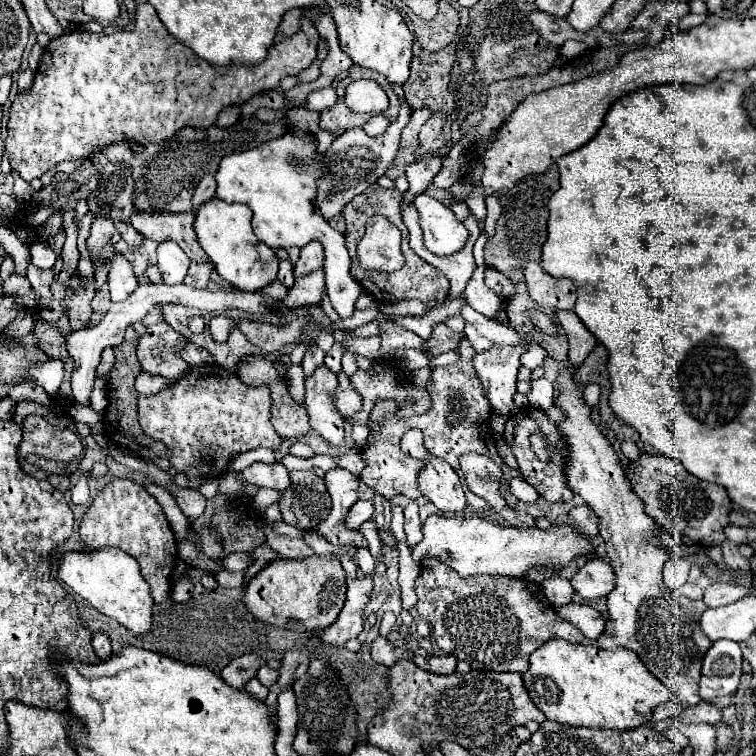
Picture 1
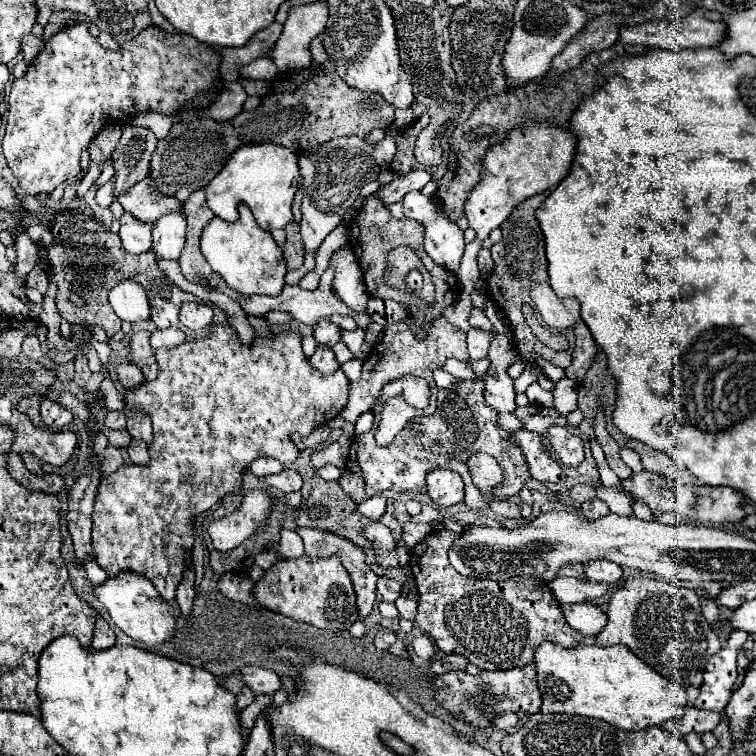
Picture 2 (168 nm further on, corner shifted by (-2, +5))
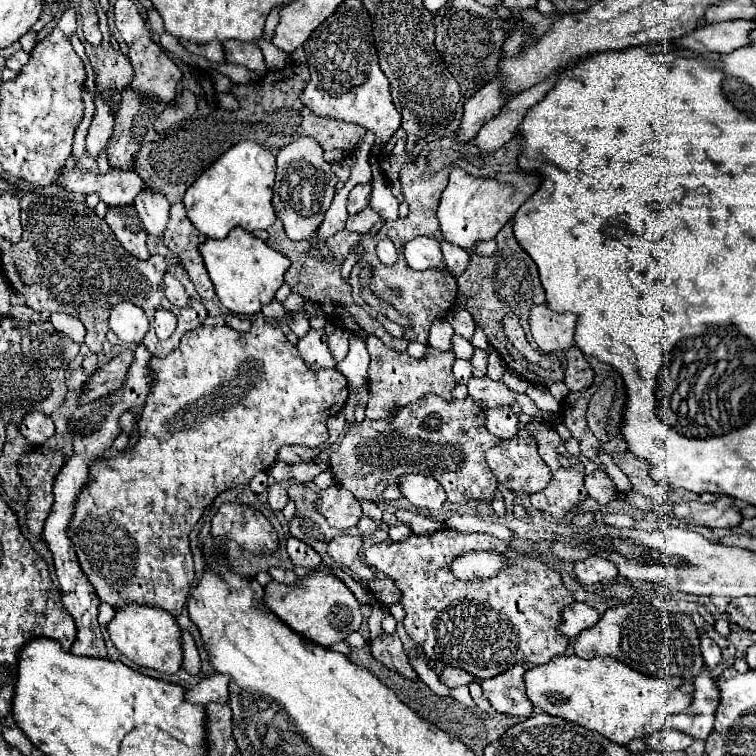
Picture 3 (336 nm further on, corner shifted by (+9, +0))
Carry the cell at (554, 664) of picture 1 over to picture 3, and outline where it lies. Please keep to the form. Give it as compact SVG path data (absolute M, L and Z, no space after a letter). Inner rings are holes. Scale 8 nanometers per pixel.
M559 655L545 665L535 665L525 671L527 697L545 713L563 717L585 729L597 731L611 739L613 743L627 745L635 737L647 737L661 727L665 721L689 707L691 695L681 693L681 689L647 675L637 673L625 663L611 657L581 659L577 655ZM629 689L629 701L625 697Z

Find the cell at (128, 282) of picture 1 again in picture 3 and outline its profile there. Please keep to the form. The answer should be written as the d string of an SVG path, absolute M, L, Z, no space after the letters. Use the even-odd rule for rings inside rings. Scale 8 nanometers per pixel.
M121 301L111 307L109 327L123 343L141 343L149 329L149 319L141 307Z

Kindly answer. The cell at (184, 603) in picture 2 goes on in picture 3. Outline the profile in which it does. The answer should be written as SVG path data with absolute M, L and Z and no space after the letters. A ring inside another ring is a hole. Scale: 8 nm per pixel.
M181 629L181 649L183 649L183 665L189 673L199 673L199 653L195 647L195 641L187 629Z

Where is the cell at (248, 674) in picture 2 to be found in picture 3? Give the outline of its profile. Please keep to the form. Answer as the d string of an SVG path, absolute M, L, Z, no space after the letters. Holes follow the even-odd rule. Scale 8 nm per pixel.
M211 675L207 679L201 679L199 685L195 685L191 691L185 695L187 701L191 703L227 703L229 701L229 675Z

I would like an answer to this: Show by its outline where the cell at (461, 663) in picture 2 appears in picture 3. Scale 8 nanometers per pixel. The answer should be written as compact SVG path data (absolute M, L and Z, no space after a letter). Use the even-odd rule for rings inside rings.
M443 667L441 675L439 675L441 683L445 683L447 687L459 687L459 685L469 685L473 679L473 675L469 675L467 671L459 669L459 667Z

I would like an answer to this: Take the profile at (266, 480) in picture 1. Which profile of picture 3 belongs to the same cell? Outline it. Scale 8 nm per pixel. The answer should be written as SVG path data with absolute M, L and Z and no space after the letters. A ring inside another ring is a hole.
M273 483L269 489L267 489L267 495L269 495L269 507L273 511L281 511L285 507L285 503L289 501L287 497L287 489L281 485L281 483Z

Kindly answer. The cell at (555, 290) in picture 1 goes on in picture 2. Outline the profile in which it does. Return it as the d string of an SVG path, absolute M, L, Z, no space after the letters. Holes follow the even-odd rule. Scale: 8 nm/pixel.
M534 284L530 292L542 320L556 332L566 332L580 320L580 302L576 298L558 298L550 284Z

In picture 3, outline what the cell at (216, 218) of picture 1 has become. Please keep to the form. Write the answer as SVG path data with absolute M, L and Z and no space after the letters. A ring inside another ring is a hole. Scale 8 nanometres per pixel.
M243 227L233 229L223 239L205 239L205 243L199 245L199 255L205 261L205 269L215 285L219 301L229 311L245 317L259 313L263 305L273 301L275 291L283 283L283 273L289 267L289 259L285 255L277 253Z

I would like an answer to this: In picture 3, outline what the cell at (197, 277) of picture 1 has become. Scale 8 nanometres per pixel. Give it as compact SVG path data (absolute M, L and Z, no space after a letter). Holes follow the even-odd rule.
M183 203L171 205L171 219L167 223L163 243L179 259L179 267L189 275L199 297L213 299L215 287L205 271L201 255L197 253L197 245L203 243L205 237L193 227L193 223L189 223L189 217L185 213L187 211Z

